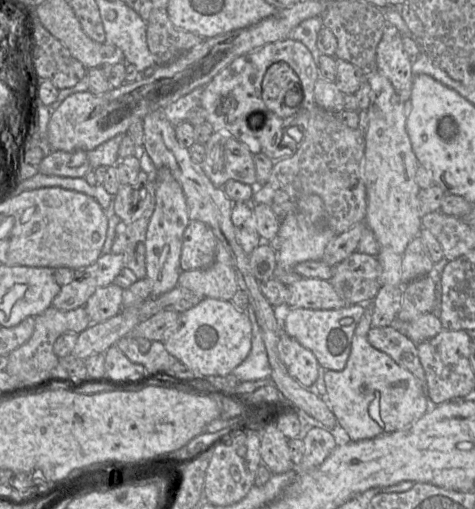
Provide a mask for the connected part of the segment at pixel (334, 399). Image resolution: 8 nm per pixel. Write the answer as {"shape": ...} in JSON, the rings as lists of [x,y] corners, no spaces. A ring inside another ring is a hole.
{"shape":[[[366,303],[352,338],[345,368],[341,371],[326,369],[324,374],[328,406],[352,441],[408,429],[435,407],[426,395],[424,385],[409,370],[368,342],[372,312],[373,303]]]}

